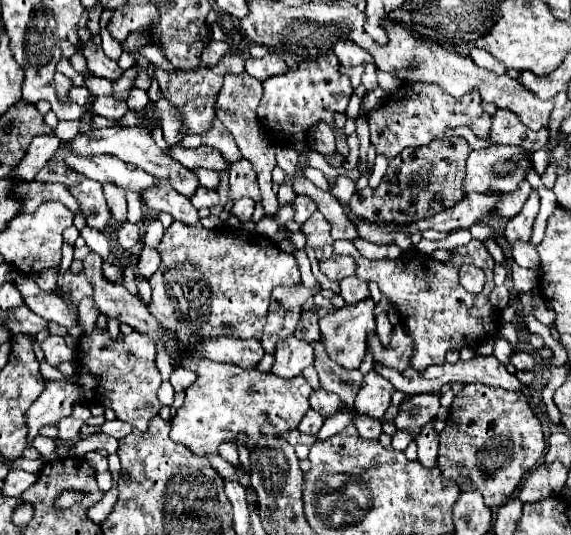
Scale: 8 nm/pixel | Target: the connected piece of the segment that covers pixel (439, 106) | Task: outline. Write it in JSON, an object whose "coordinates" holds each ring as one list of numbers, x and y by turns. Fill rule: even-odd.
{"coordinates":[[402,85,396,91,396,99,390,97,380,109,372,111,368,115,370,123,370,141,376,147,378,155,386,155,388,159,394,159,404,147,416,147,426,145,434,141,436,137,442,137,442,133,452,125,466,125,470,127,480,139,486,139,490,133,490,115,482,111,482,99,478,93,468,93,462,99,454,99,438,85]]}

